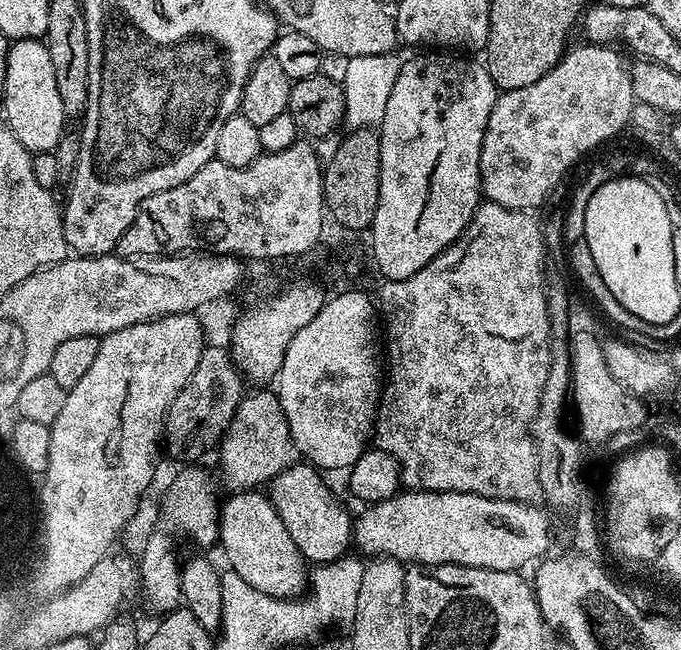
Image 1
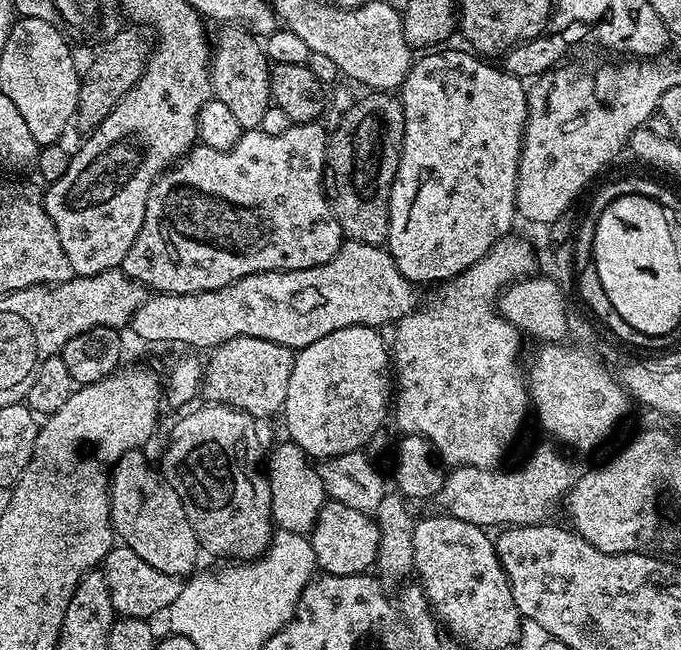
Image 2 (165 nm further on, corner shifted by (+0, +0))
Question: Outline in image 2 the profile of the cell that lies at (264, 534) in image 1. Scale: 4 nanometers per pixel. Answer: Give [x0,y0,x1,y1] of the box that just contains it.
[158,402,274,562]

